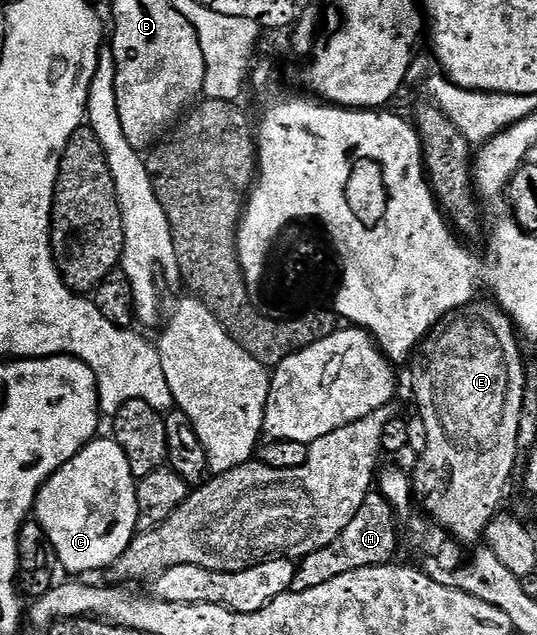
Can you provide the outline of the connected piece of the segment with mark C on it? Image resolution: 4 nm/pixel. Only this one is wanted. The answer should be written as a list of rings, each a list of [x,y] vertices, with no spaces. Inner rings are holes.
[[[96,438],[43,484],[36,495],[34,518],[50,538],[65,573],[68,571],[72,574],[86,574],[115,565],[139,527],[136,481],[137,477],[130,470],[130,462],[116,440]]]

